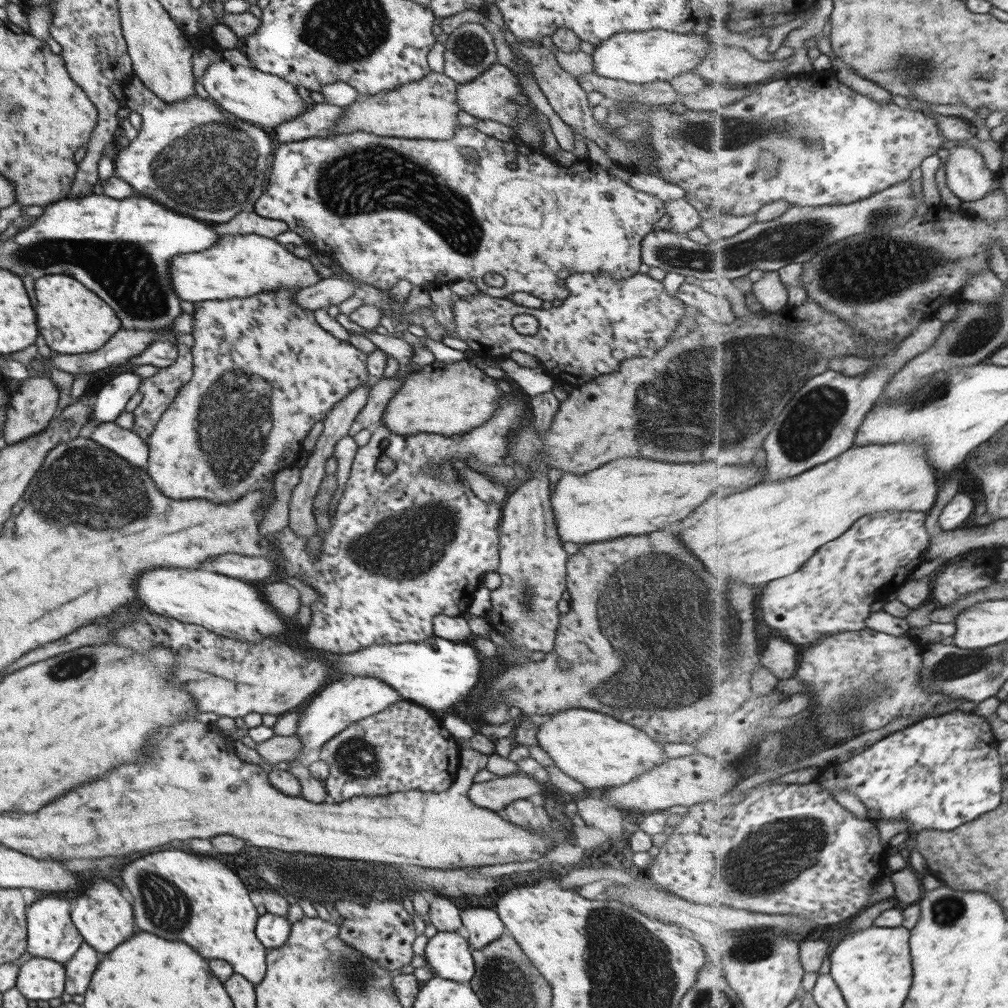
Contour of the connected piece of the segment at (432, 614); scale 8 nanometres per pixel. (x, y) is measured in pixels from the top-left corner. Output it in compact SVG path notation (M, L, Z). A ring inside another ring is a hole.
M511 392L510 394L505 394L499 400L499 408L493 414L493 417L478 428L471 430L470 432L465 432L464 434L459 434L459 437L454 437L456 439L451 439L451 437L445 437L440 434L430 434L430 433L418 433L409 435L399 435L394 431L391 431L386 425L378 424L373 427L374 431L370 440L362 447L357 450L356 456L354 457L351 473L349 474L349 479L347 480L344 495L341 496L340 503L336 507L336 515L334 519L331 519L331 529L330 531L322 531L318 529L315 534L318 536L324 536L324 546L322 553L319 557L310 557L305 551L307 541L309 537L306 536L295 536L294 531L289 527L271 534L271 543L277 548L277 553L279 558L274 558L272 561L275 562L278 568L282 568L289 577L298 578L301 582L304 582L307 586L310 586L317 594L318 601L313 602L310 605L310 610L312 611L312 621L307 626L306 636L302 637L302 640L306 643L312 644L314 650L322 650L322 652L336 653L340 655L360 651L368 646L372 645L392 645L392 644L404 644L406 642L426 642L430 640L433 634L433 620L438 614L442 616L450 617L461 617L469 611L470 604L472 602L474 592L478 590L481 580L485 577L487 572L494 572L500 564L499 559L499 522L502 516L501 508L504 506L504 501L496 504L482 502L480 498L476 498L468 488L464 488L464 480L461 480L460 476L456 474L456 470L452 472L452 465L450 465L450 460L452 456L458 456L460 460L466 462L468 454L472 454L474 458L478 456L478 462L482 464L508 464L507 460L507 444L509 442L509 436L514 433L517 434L517 430L512 428L512 424L523 423L526 416L526 397L521 392ZM380 456L387 456L391 458L396 465L396 468L391 473L383 473L377 469L377 462Z

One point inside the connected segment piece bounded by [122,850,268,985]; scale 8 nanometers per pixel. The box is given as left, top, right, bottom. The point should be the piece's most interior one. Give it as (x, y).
(220, 923)

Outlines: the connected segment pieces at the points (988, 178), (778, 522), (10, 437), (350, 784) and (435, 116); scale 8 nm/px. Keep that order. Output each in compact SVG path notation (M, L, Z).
M955 146L949 150L946 172L951 190L962 201L986 198L994 190L1000 174L994 173L986 164L985 154L973 146Z
M916 441L854 446L838 458L815 466L800 476L783 481L768 479L768 482L758 484L742 494L734 494L728 498L714 496L710 498L710 502L706 500L682 522L682 530L678 532L678 536L682 538L686 548L690 548L690 552L698 556L698 560L710 574L724 574L734 578L736 582L746 584L768 584L772 580L796 574L824 544L844 536L865 516L887 510L931 512L941 493L936 471L929 448Z
M35 374L20 381L19 389L12 394L9 402L7 419L2 430L7 444L20 442L42 432L55 417L55 413L60 410L58 400L60 400L60 390L54 385L51 378Z
M402 699L382 713L348 726L324 746L317 758L330 765L324 786L329 801L341 803L352 797L381 797L392 793L448 790L460 762L460 744L428 708Z
M430 71L418 81L400 85L386 94L369 95L364 102L354 102L344 107L342 117L336 121L334 129L326 133L326 137L354 134L356 131L368 132L382 138L408 138L448 140L456 133L458 122L457 88L454 82L444 73Z

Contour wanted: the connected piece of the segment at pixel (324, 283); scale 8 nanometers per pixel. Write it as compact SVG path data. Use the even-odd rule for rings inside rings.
M328 277L321 279L320 282L312 286L300 288L293 296L293 302L300 308L315 311L319 308L327 309L334 304L339 305L355 294L361 295L362 292L354 285L354 279L345 280L340 277Z

